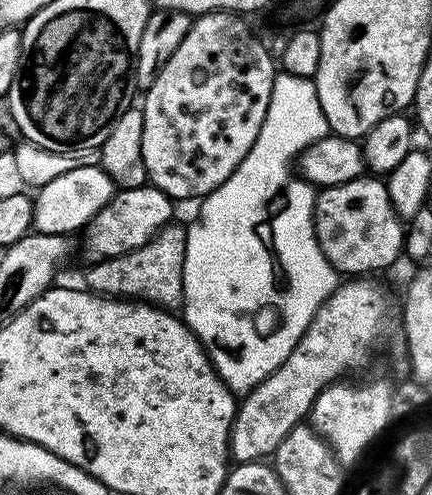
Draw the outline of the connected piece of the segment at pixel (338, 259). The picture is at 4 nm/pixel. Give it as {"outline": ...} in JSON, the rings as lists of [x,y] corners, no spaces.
{"outline":[[[360,177],[349,181],[348,183],[342,183],[336,187],[325,187],[318,192],[315,201],[315,236],[319,242],[319,248],[321,253],[325,253],[325,257],[329,260],[331,264],[334,265],[336,272],[342,273],[344,271],[344,276],[347,277],[363,277],[368,273],[375,273],[371,271],[383,271],[386,267],[391,267],[395,262],[398,261],[399,255],[404,254],[403,241],[405,238],[405,223],[404,220],[399,218],[399,214],[393,209],[393,205],[389,201],[389,193],[387,192],[386,182],[379,177]]]}

